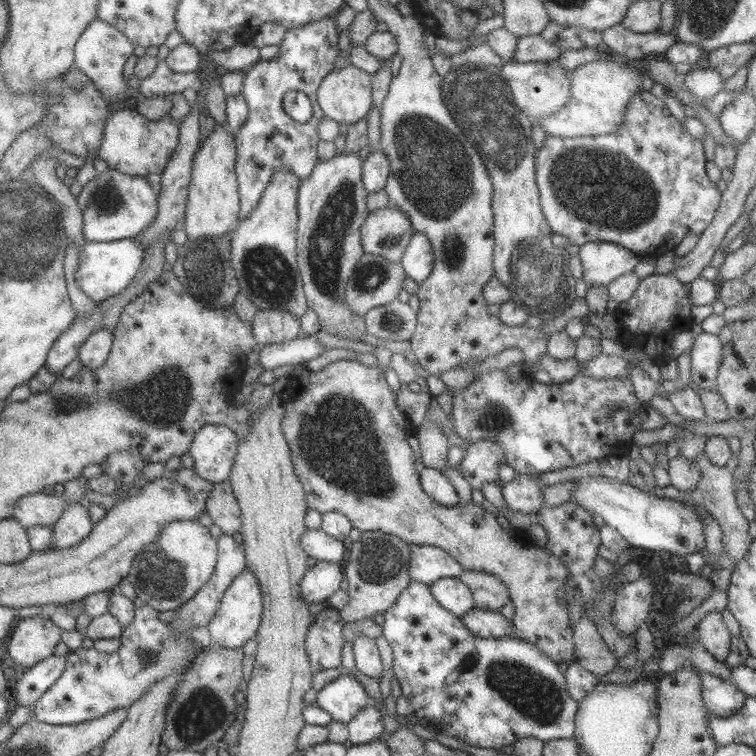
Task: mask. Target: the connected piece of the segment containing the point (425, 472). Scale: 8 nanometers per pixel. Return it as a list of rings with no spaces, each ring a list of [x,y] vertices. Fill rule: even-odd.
[[[421,466],[420,474],[424,492],[431,496],[435,502],[446,507],[456,507],[456,505],[463,503],[452,482],[441,470]]]

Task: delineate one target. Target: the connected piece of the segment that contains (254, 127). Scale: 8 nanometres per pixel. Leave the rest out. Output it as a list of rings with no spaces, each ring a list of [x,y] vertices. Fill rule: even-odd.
[[[324,18],[288,29],[277,54],[271,59],[255,63],[246,71],[241,93],[249,106],[249,115],[241,129],[233,133],[236,145],[235,172],[241,200],[239,221],[252,214],[274,172],[290,171],[300,181],[312,175],[319,161],[317,146],[320,138],[317,128],[325,115],[317,101],[318,87],[323,78],[335,69],[334,63],[341,51],[338,49],[338,43],[336,18]],[[288,90],[305,92],[311,100],[313,115],[307,122],[294,121],[284,111],[282,98]]]

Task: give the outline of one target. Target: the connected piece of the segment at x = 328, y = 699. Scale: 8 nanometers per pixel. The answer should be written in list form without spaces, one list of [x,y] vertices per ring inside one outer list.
[[[342,673],[318,691],[316,702],[334,721],[349,723],[368,706],[369,697],[356,678]]]

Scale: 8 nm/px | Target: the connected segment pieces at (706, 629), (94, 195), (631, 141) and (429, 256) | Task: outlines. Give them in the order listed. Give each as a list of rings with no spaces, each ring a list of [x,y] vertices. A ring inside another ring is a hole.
[[[711,611],[707,613],[696,626],[698,644],[701,644],[716,660],[728,662],[731,655],[731,640],[734,636],[728,631],[726,623],[722,619],[722,612]]]
[[[108,170],[98,174],[82,189],[77,201],[83,214],[83,233],[87,241],[134,239],[150,226],[158,214],[159,190],[154,190],[146,177]]]
[[[642,90],[632,97],[625,112],[623,112],[623,124],[621,124],[621,128],[617,130],[616,134],[602,134],[590,137],[557,137],[552,135],[545,137],[543,146],[537,149],[535,154],[535,174],[539,188],[539,201],[545,219],[551,226],[552,234],[565,236],[571,244],[581,247],[584,243],[592,241],[615,242],[635,252],[642,258],[657,259],[667,250],[674,251],[681,240],[684,240],[689,234],[701,235],[715,217],[721,201],[721,193],[718,191],[716,183],[708,178],[706,162],[702,141],[692,137],[684,124],[675,116],[672,116],[663,99],[659,99],[650,91]]]
[[[415,231],[401,258],[401,265],[408,278],[416,282],[424,282],[432,272],[435,254],[430,239],[424,234]]]

